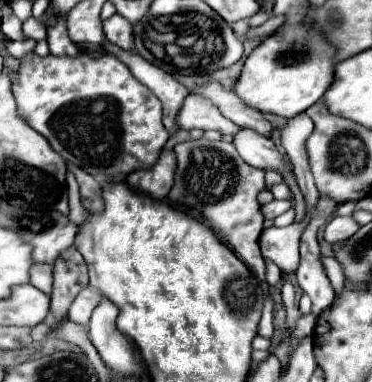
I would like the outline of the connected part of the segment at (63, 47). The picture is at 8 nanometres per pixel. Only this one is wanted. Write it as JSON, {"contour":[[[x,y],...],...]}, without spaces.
{"contour":[[[61,19],[61,23],[53,23],[53,27],[49,27],[47,31],[47,41],[49,41],[49,51],[53,55],[69,55],[69,57],[77,57],[77,47],[69,41],[69,37],[65,35],[65,19]]]}

